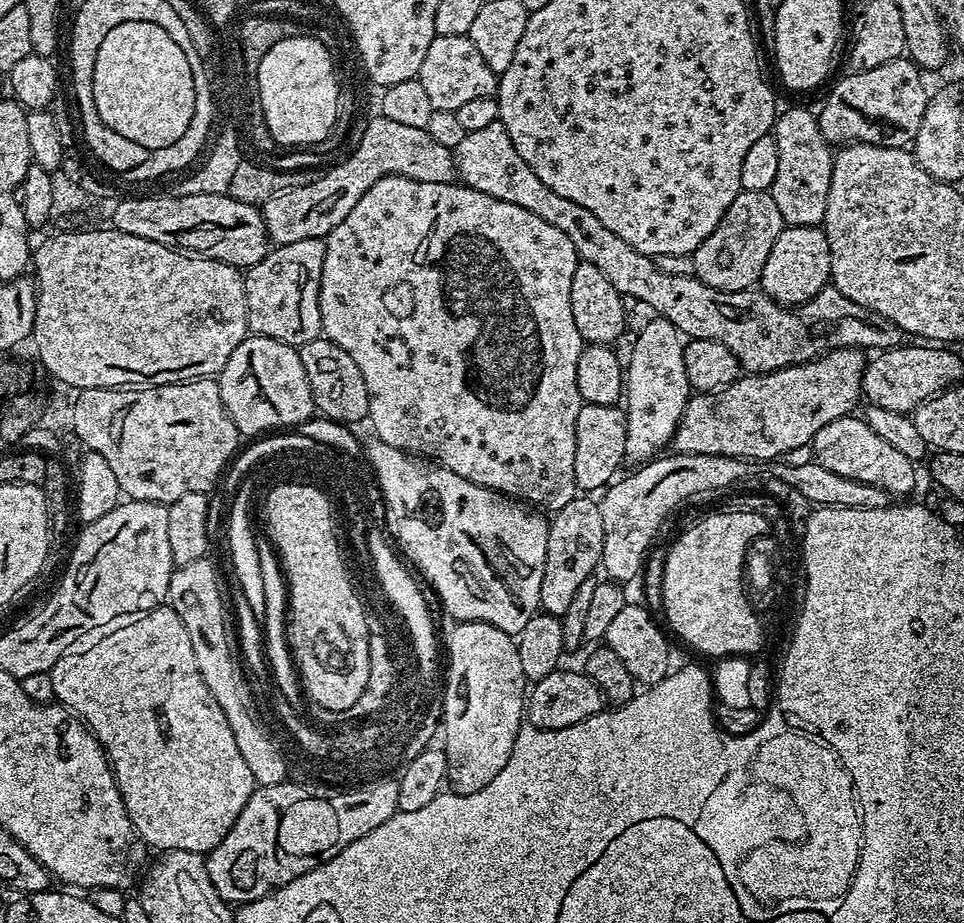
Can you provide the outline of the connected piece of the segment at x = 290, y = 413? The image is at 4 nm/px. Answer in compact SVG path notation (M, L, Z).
M247 335L237 346L226 366L218 373L220 397L241 437L256 438L273 430L288 430L291 424L304 424L316 412L316 403L310 394L310 382L302 366L299 351L293 345L283 344L274 338Z

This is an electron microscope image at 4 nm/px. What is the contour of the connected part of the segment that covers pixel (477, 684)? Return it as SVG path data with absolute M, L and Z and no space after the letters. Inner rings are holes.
M465 620L455 625L456 629L448 636L448 677L442 680L443 689L443 715L442 715L442 736L444 741L442 747L446 754L448 763L447 787L458 794L474 794L474 790L482 790L482 786L487 786L494 774L502 771L502 766L510 762L510 750L514 750L514 738L518 738L518 730L522 727L522 721L526 716L526 681L522 674L522 662L518 659L515 639L509 633L498 630L493 624L483 624L473 620Z

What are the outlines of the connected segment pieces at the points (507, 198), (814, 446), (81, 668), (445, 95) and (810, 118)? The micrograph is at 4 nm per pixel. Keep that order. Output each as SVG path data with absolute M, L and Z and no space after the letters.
M501 120L490 122L490 126L483 130L465 132L462 142L454 150L456 158L456 174L459 183L466 188L473 188L482 194L490 194L490 198L498 198L502 202L510 202L513 206L522 206L522 210L530 210L530 214L538 214L542 222L550 222L566 238L570 238L577 257L583 263L594 266L600 271L614 290L618 290L621 296L629 301L641 300L648 308L653 308L657 317L669 320L677 328L680 335L693 340L709 340L718 342L738 358L741 369L748 374L773 372L779 368L788 368L792 364L805 364L807 360L816 360L827 352L836 348L858 348L861 350L883 350L886 348L899 348L905 343L905 333L901 332L894 322L882 318L882 314L874 314L866 310L866 306L858 306L858 302L850 302L846 294L842 294L837 288L831 286L822 289L814 298L810 298L805 304L799 306L785 306L776 300L771 300L763 290L749 290L746 292L723 292L717 288L706 286L697 280L695 275L672 276L663 272L658 267L653 257L634 250L627 242L622 242L618 234L614 234L590 210L578 206L578 202L570 202L570 198L562 198L562 194L554 194L526 161L522 154L514 150L514 142L510 142L510 134L506 134L506 126Z
M849 414L838 418L834 422L826 422L826 426L822 426L822 430L818 430L814 434L810 445L811 455L817 464L826 466L826 470L834 470L834 474L842 474L842 478L850 478L854 482L870 482L870 486L878 486L889 494L895 494L897 497L904 498L908 491L916 484L916 468L917 465L910 458L906 458L906 454L894 450L894 446L889 446L883 438L878 438L878 434L874 434L874 430L870 430L870 426L863 418L856 414Z
M167 606L151 608L150 611L105 631L96 639L91 641L93 644L89 648L69 650L62 658L58 658L58 662L52 667L56 700L69 712L79 716L92 729L98 742L104 747L116 785L122 794L122 802L130 814L130 822L136 827L140 839L149 849L158 848L157 850L164 852L194 851L201 854L211 852L214 846L218 846L218 842L222 842L222 838L226 838L230 826L234 826L238 814L242 814L242 806L246 806L257 783L250 774L250 766L246 766L242 753L238 751L238 742L234 742L234 730L230 730L226 722L226 714L222 714L222 706L218 706L214 694L206 690L206 682L202 682L202 674L198 674L198 662L194 662L194 646L190 646L190 634L186 634L186 626L182 626L182 618L178 618L178 614L174 614L174 610Z
M436 35L430 42L430 50L426 50L418 79L430 97L433 110L450 110L456 113L458 106L463 106L474 98L496 96L498 92L497 72L486 66L482 54L478 54L474 42L470 42L467 36Z
M788 108L785 112L783 109L777 115L774 135L778 146L778 175L770 191L774 202L778 202L778 210L782 210L785 225L794 228L823 225L834 148L822 134L817 113L808 108Z

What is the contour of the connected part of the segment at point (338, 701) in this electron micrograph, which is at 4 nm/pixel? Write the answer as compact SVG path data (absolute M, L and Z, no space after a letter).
M280 482L269 487L267 491L269 491L268 501L264 504L264 512L268 515L268 529L266 529L266 532L276 549L277 557L286 577L286 591L288 593L286 608L290 613L290 648L294 653L295 663L298 665L298 675L302 681L302 688L306 696L309 696L318 707L332 712L328 714L339 714L342 711L349 710L350 706L357 702L358 698L361 698L362 692L366 688L366 682L370 675L370 646L368 645L370 635L368 620L370 616L368 612L364 613L364 604L356 597L356 592L352 589L352 580L348 577L347 570L344 569L344 556L340 553L340 540L336 537L336 520L332 517L332 506L334 508L334 504L327 491L316 488L313 484Z

